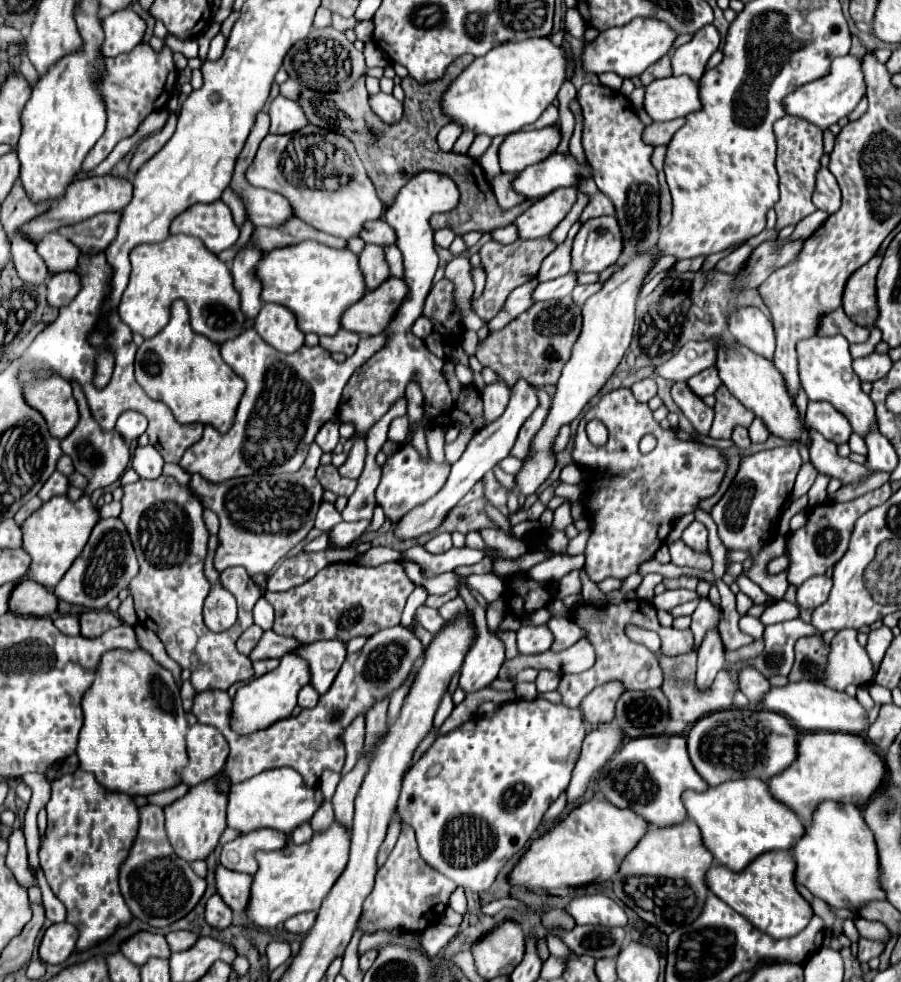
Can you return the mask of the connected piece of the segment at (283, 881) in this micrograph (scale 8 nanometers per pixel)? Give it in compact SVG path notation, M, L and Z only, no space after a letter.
M334 820L330 830L314 832L312 840L306 844L288 844L276 852L262 852L258 856L258 872L254 874L252 898L248 904L248 918L252 918L262 928L274 928L286 922L290 916L318 910L328 890L334 886L338 876L344 872L350 854L350 830Z

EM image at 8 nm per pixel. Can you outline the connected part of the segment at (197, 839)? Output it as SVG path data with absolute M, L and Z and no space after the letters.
M212 778L192 786L184 798L164 808L168 840L180 858L186 862L206 860L214 852L222 832L226 830L226 802L226 796L216 790L216 778Z

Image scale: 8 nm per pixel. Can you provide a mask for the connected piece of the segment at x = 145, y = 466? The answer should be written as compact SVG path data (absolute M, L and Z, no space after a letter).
M138 446L132 458L132 468L138 472L140 478L144 480L154 480L162 476L162 466L164 460L160 456L160 452L154 446Z

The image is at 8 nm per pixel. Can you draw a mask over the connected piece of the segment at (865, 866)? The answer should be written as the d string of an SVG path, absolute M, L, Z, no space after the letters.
M824 800L824 804L816 808L816 816L812 816L812 824L804 830L800 842L792 846L792 854L796 862L796 884L806 886L816 898L822 898L830 906L860 908L868 900L884 900L878 880L876 842L858 806Z

